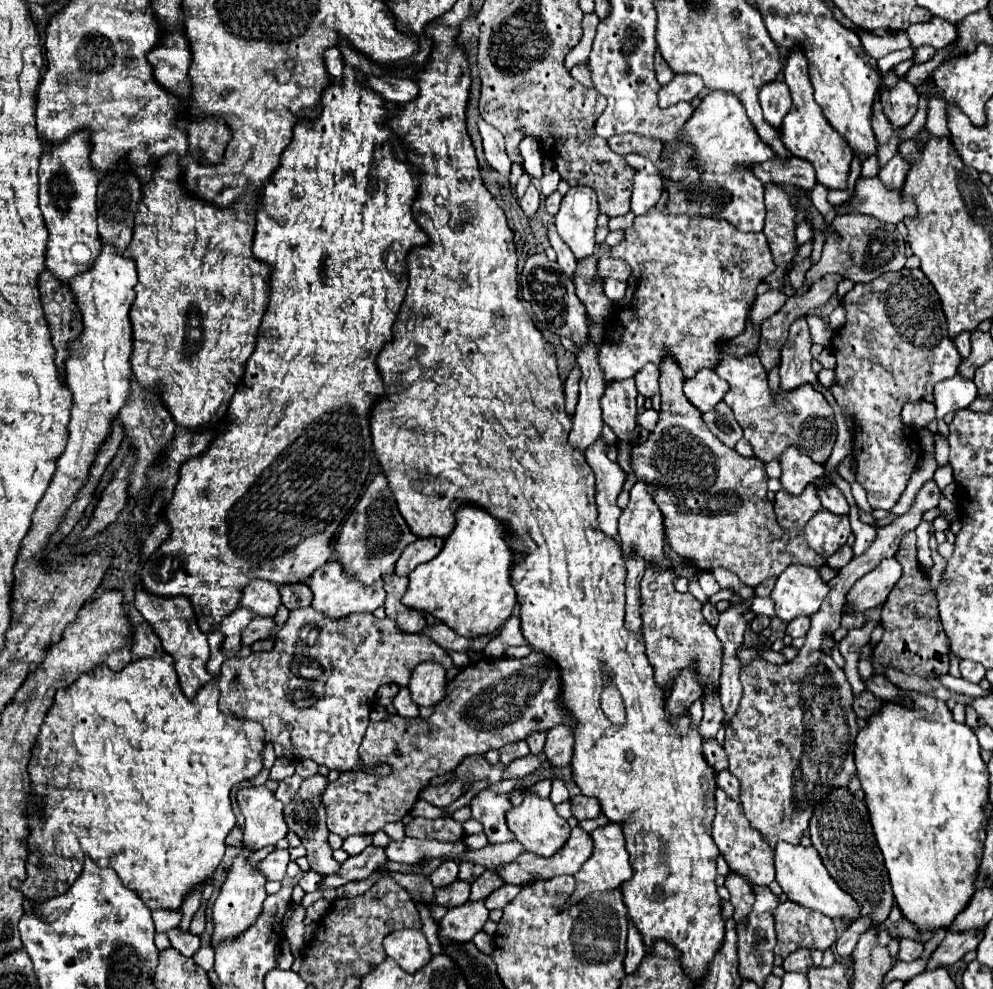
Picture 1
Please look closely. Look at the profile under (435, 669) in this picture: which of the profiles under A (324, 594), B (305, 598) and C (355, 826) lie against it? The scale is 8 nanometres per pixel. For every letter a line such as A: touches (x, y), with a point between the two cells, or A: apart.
A: apart
B: apart
C: touches (443, 696)

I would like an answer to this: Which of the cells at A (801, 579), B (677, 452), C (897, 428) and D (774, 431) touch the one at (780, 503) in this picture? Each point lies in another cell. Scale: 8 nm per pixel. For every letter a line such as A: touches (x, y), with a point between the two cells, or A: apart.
A: apart
B: touches (780, 525)
C: apart
D: apart

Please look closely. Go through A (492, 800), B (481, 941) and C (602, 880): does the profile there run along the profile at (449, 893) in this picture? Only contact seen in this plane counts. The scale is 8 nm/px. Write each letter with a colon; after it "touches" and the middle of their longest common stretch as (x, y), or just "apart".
A: apart
B: apart
C: apart

